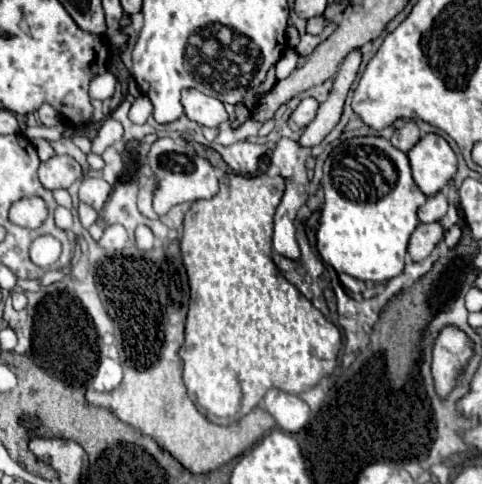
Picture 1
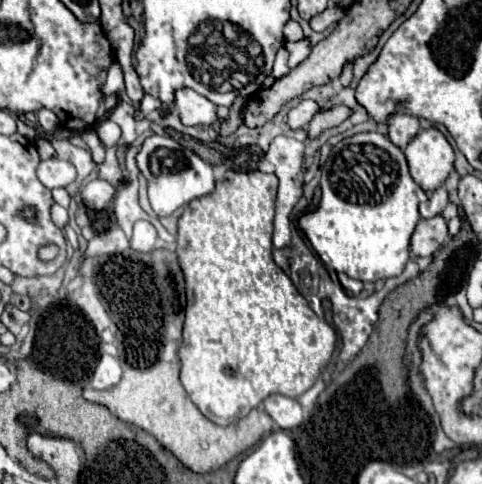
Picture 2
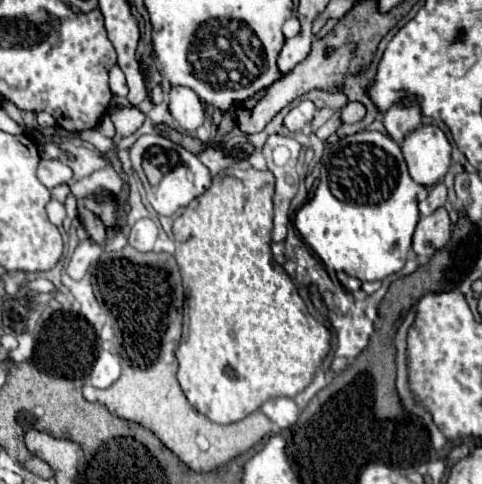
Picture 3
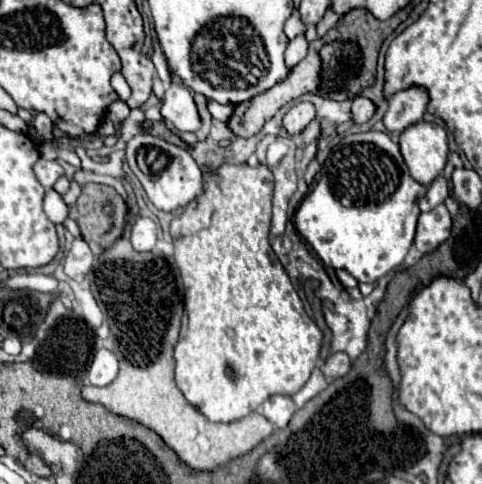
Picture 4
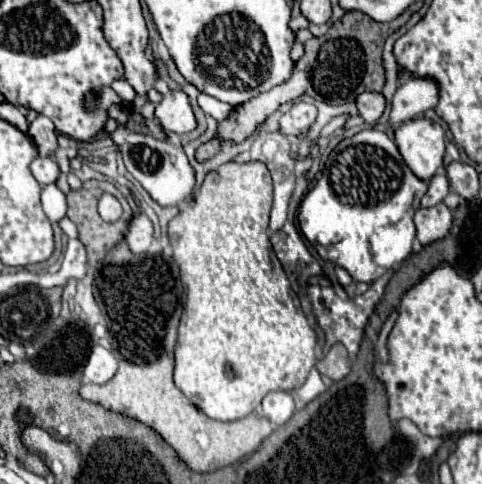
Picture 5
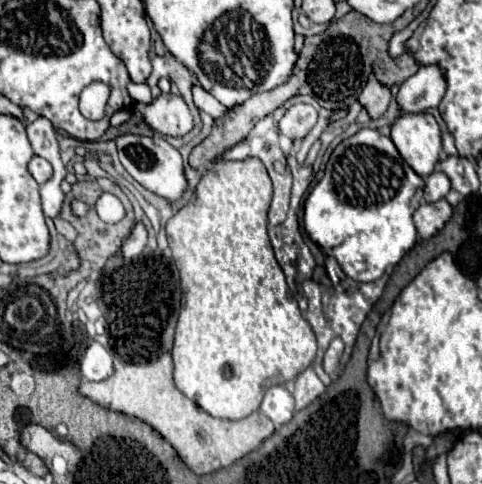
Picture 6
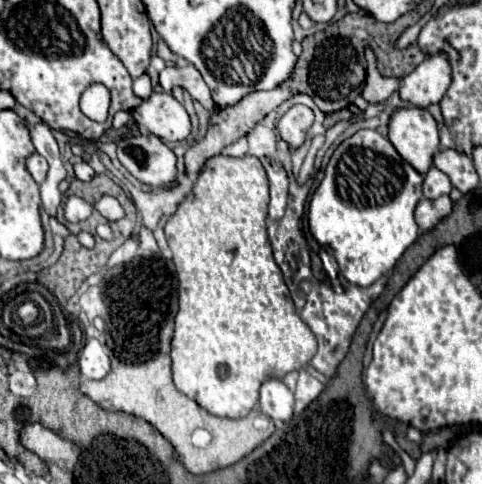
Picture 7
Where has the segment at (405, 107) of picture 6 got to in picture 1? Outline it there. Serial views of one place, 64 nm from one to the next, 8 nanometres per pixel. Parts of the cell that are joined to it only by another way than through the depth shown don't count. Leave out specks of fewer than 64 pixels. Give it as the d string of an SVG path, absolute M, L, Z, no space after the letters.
M406 120L402 128L394 130L394 134L392 134L392 144L394 144L398 150L408 152L408 150L418 142L418 138L420 138L420 128L416 126L414 120Z

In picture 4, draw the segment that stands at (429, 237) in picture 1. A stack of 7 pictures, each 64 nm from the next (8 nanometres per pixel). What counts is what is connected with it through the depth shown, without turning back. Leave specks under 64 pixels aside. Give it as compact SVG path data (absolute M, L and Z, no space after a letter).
M438 204L430 212L422 212L418 218L418 228L414 238L416 248L422 254L432 252L450 236L450 228L452 228L452 216L444 204Z

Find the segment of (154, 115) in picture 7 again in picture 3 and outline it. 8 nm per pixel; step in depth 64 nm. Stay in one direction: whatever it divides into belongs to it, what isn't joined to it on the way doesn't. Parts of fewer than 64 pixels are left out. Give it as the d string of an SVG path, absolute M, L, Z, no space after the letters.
M174 86L170 88L168 98L168 112L182 130L192 132L204 122L204 104L190 88Z

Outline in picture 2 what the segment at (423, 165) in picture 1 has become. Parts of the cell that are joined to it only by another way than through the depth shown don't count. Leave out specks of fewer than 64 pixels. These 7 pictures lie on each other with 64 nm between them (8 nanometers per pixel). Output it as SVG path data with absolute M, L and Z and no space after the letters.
M438 128L420 130L408 142L404 154L414 182L424 192L432 192L442 186L454 168L454 150Z

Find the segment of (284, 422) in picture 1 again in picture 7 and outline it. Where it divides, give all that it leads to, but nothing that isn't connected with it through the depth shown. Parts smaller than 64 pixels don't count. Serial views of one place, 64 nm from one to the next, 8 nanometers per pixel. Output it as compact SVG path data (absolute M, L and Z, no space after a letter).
M270 378L260 386L260 412L272 420L290 420L294 416L294 394L282 380Z

